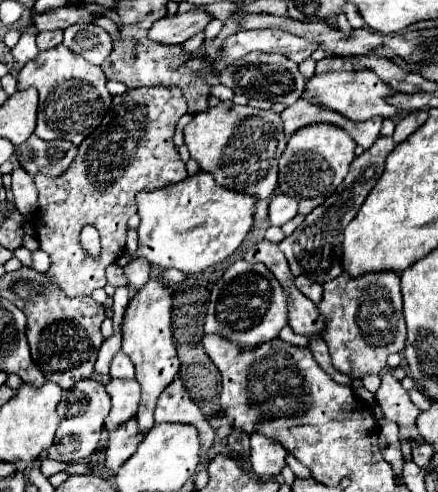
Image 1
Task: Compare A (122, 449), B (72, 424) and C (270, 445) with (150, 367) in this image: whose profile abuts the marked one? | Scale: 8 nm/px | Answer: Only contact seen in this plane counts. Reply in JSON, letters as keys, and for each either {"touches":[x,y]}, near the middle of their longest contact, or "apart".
{"A":{"touches":[138,425]},"B":"apart","C":"apart"}

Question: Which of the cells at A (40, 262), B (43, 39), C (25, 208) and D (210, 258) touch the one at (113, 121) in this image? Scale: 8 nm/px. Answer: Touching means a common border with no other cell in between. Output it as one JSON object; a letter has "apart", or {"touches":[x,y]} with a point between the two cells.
{"A":{"touches":[49,256]},"B":"apart","C":{"touches":[37,194]},"D":{"touches":[156,189]}}

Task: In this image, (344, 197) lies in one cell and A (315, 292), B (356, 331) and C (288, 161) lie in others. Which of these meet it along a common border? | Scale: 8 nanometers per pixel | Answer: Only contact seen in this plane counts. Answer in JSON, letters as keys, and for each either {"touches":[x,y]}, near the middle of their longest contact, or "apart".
{"A":{"touches":[309,279]},"B":{"touches":[332,279]},"C":{"touches":[336,186]}}

